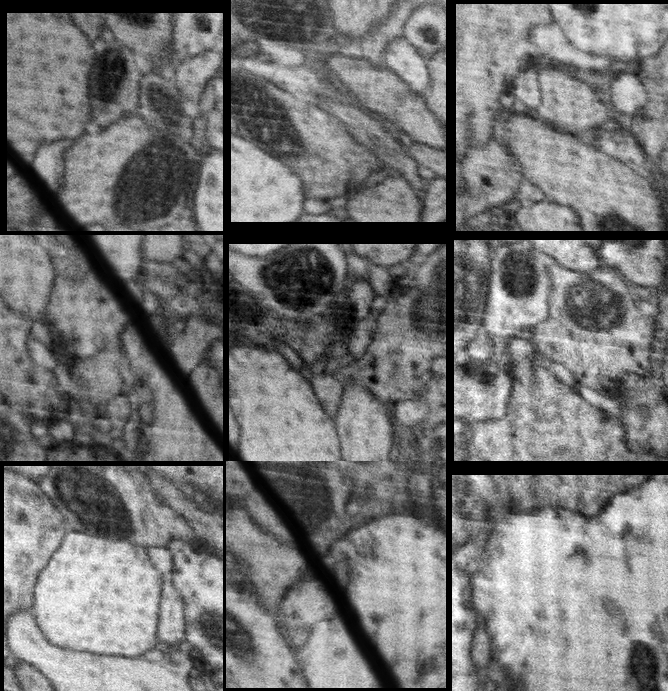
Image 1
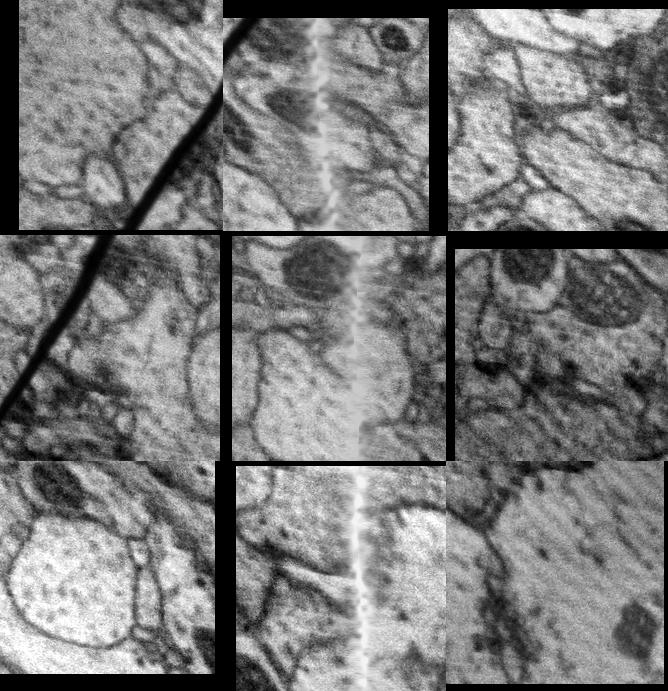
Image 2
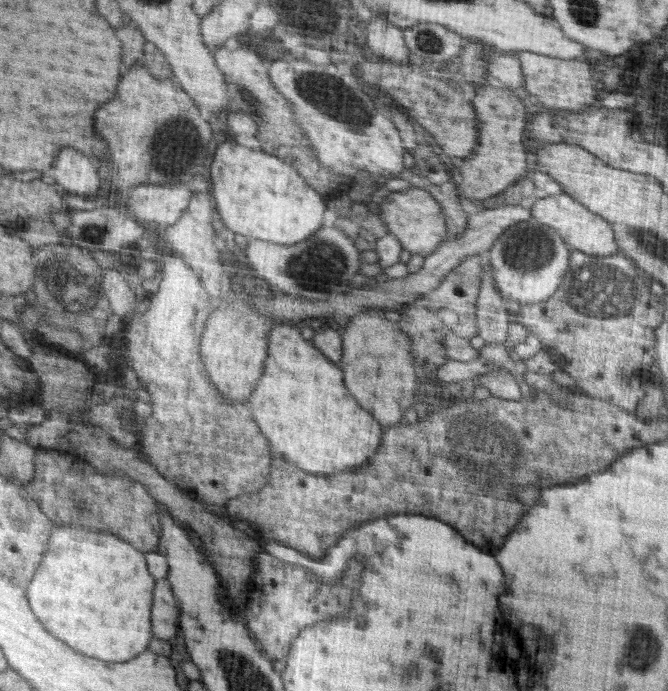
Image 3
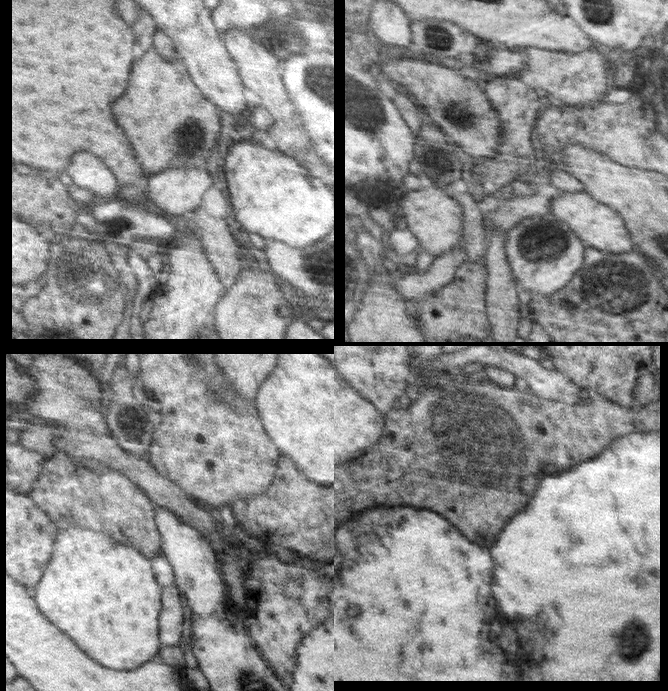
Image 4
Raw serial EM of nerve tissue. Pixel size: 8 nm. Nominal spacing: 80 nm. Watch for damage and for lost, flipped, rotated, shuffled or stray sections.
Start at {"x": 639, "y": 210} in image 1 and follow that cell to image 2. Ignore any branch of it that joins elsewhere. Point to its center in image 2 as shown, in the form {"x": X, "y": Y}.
{"x": 640, "y": 217}

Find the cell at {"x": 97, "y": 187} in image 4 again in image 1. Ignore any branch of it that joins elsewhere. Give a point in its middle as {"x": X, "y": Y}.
{"x": 49, "y": 166}

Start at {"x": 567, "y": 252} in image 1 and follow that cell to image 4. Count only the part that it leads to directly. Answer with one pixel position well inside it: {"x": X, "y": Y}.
{"x": 600, "y": 226}

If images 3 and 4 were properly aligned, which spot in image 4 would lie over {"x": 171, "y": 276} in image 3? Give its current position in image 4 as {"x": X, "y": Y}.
{"x": 182, "y": 269}

